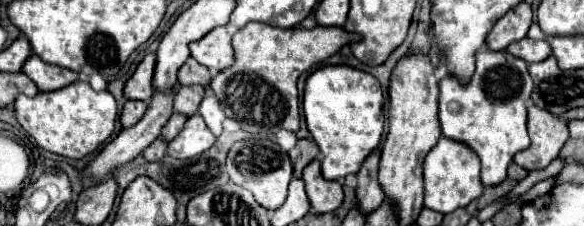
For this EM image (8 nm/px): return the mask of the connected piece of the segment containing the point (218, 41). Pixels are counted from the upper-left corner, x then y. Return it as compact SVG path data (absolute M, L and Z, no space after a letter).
M216 27L202 39L192 41L190 53L198 63L206 65L208 69L216 69L216 71L230 67L234 59L234 51L232 51L230 35L226 27Z

